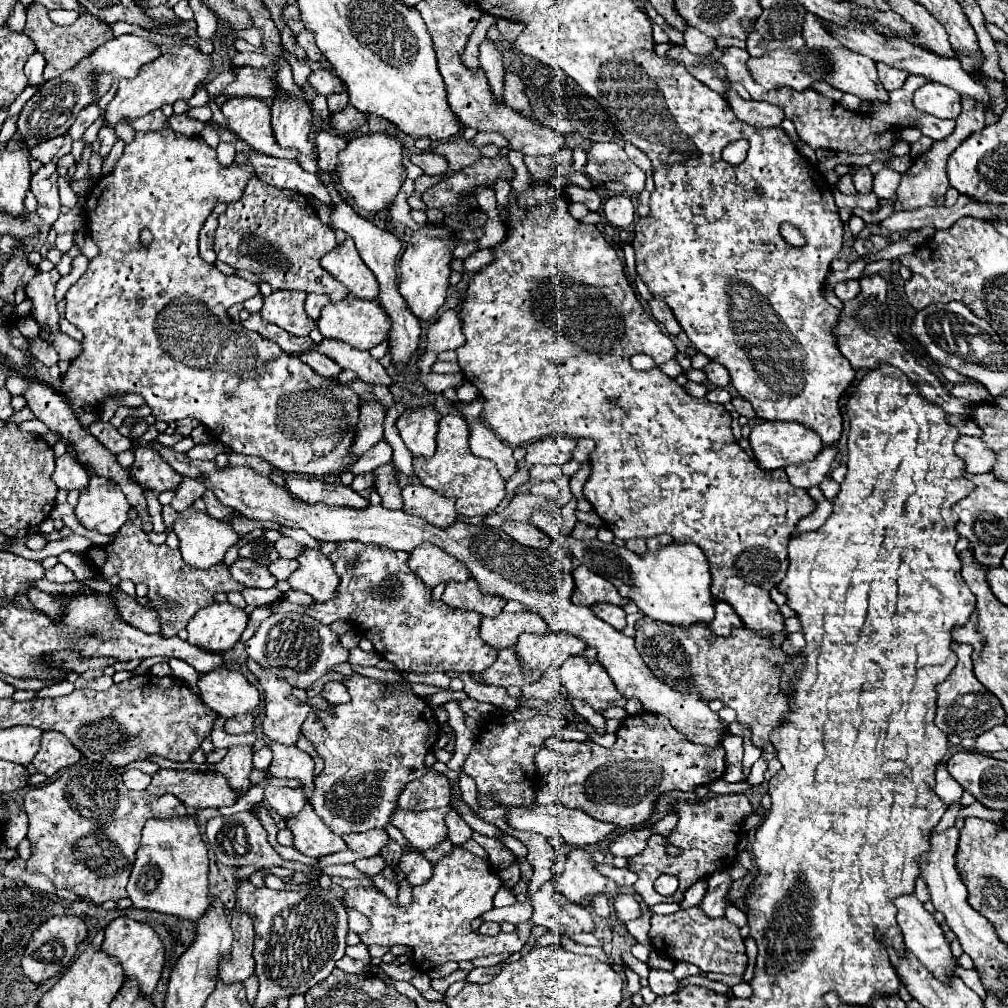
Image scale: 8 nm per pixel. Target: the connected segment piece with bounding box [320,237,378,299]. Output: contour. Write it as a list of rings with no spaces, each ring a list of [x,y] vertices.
[[[352,237],[326,253],[320,263],[328,273],[334,273],[334,277],[348,287],[352,297],[378,299],[378,281],[360,259]]]

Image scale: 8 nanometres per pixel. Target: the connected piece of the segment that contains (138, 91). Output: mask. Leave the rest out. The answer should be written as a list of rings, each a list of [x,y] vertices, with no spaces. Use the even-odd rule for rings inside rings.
[[[178,43],[168,47],[168,51],[162,53],[156,61],[142,67],[142,71],[134,79],[118,83],[116,97],[110,101],[104,117],[104,125],[114,127],[120,121],[130,123],[132,119],[148,115],[154,109],[160,109],[164,103],[174,105],[180,99],[188,101],[196,93],[198,85],[206,79],[210,69],[212,69],[212,55],[202,53],[198,47],[190,43]]]

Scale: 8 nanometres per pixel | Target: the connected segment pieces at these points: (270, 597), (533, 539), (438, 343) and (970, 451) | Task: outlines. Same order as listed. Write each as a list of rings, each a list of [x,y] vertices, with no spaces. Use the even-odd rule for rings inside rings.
[[[272,587],[272,589],[242,589],[240,593],[246,599],[246,603],[252,607],[268,605],[268,603],[274,603],[282,597],[282,593],[276,587]]]
[[[506,521],[502,525],[502,531],[508,533],[514,541],[518,541],[520,545],[526,545],[526,547],[548,549],[548,545],[550,545],[550,537],[546,533],[542,533],[540,529],[536,529],[534,525],[530,525],[530,523]]]
[[[448,309],[442,313],[440,319],[436,319],[430,327],[428,327],[428,345],[426,349],[434,351],[434,353],[442,353],[442,351],[450,351],[450,349],[458,349],[464,343],[464,333],[462,333],[462,317],[460,317],[460,309]]]
[[[962,435],[956,443],[956,453],[966,461],[968,473],[990,473],[994,467],[994,451],[980,439]]]

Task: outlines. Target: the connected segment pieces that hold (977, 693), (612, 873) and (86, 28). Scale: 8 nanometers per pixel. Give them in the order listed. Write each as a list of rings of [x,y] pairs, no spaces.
[[[952,643],[952,649],[958,655],[958,665],[948,675],[948,679],[936,687],[936,691],[938,691],[938,711],[936,711],[934,723],[936,723],[936,727],[940,727],[948,735],[958,735],[962,739],[966,739],[966,737],[974,739],[974,737],[978,737],[978,733],[982,733],[986,729],[992,729],[996,725],[1004,725],[1006,713],[1004,713],[1000,701],[996,699],[996,695],[992,695],[974,677],[972,657],[970,657],[972,655],[972,647],[970,645]]]
[[[598,865],[598,871],[602,875],[615,882],[618,886],[632,887],[638,877],[636,873],[628,870],[627,868],[610,867],[610,865]]]
[[[32,3],[26,9],[26,25],[24,25],[24,33],[36,43],[38,53],[44,55],[46,59],[46,67],[44,67],[44,79],[52,79],[52,77],[60,77],[64,71],[74,69],[74,65],[78,65],[78,61],[82,57],[88,57],[90,53],[94,53],[94,49],[98,49],[100,45],[104,45],[106,41],[110,41],[114,37],[110,25],[98,21],[96,17],[92,17],[90,13],[82,15],[74,25],[68,27],[58,27],[50,21],[48,17],[48,9],[44,5],[36,5]]]

